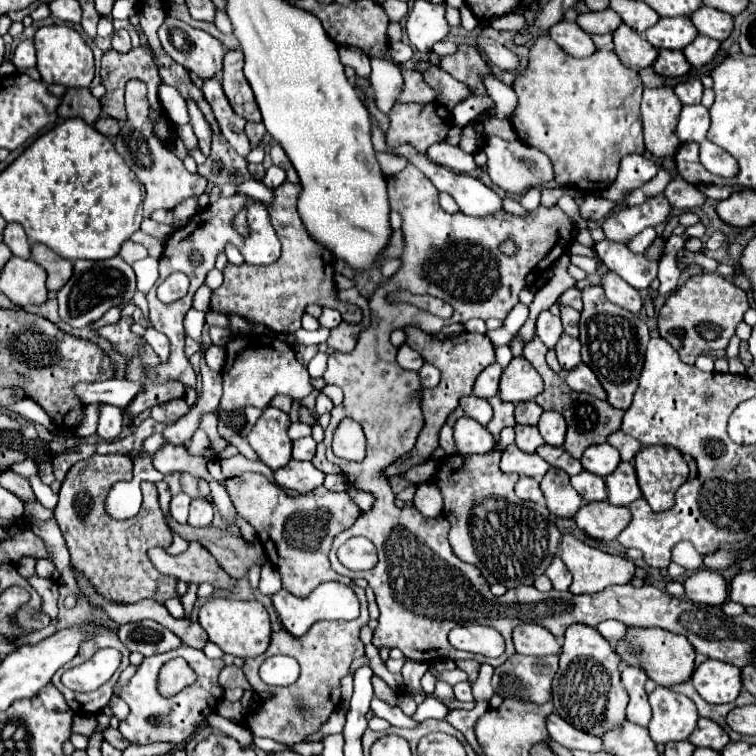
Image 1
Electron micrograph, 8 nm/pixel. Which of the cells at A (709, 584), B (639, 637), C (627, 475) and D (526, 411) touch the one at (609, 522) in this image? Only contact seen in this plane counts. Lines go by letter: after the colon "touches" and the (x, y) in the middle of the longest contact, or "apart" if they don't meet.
A: apart
B: apart
C: touches (616, 504)
D: apart

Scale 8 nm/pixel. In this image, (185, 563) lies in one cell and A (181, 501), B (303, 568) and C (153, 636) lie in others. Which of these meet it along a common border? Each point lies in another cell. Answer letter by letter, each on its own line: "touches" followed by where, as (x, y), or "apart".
A: apart
B: apart
C: apart

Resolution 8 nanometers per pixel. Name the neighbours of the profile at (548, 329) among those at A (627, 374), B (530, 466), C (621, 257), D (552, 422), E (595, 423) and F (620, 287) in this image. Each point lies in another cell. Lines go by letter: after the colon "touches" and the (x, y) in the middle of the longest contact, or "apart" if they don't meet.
A: apart
B: apart
C: apart
D: apart
E: touches (541, 341)
F: apart

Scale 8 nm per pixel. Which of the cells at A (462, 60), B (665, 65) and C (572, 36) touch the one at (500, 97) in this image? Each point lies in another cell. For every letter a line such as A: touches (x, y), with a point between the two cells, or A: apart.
A: touches (484, 83)
B: apart
C: apart

